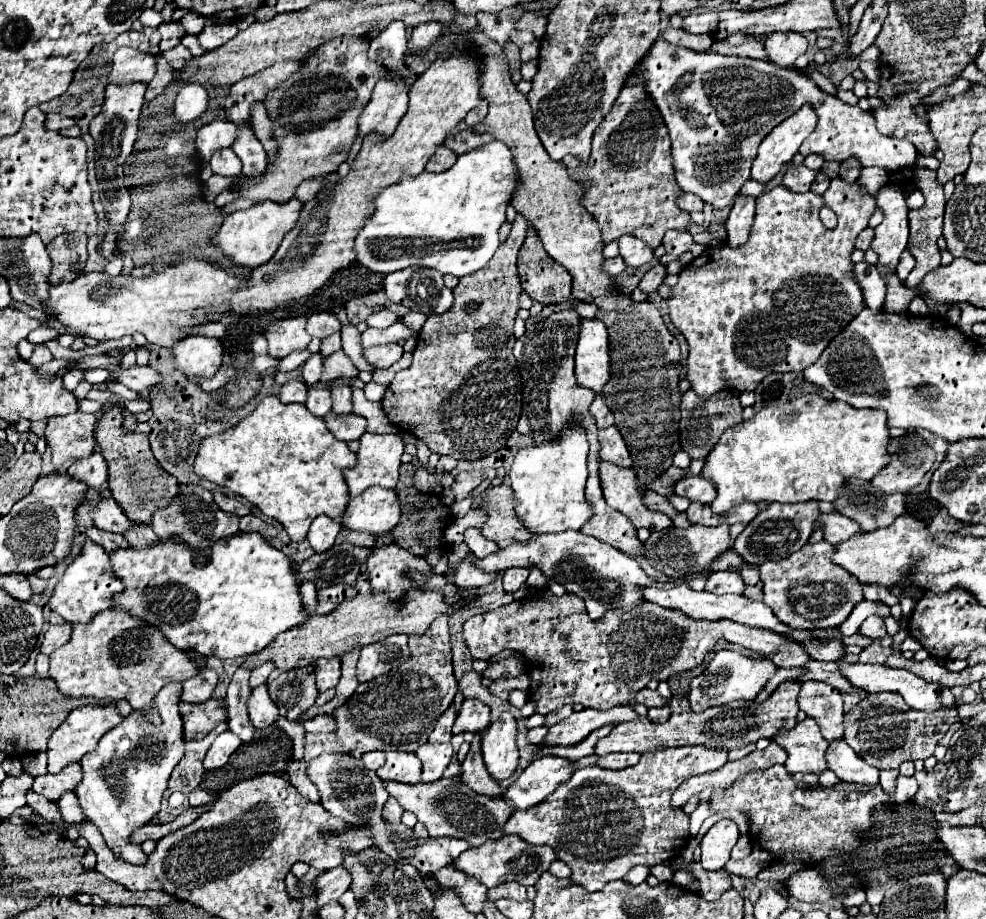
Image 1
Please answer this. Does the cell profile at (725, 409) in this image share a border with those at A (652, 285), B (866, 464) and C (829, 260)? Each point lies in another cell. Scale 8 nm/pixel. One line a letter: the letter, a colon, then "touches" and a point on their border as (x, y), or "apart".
A: apart
B: touches (722, 433)
C: touches (714, 393)

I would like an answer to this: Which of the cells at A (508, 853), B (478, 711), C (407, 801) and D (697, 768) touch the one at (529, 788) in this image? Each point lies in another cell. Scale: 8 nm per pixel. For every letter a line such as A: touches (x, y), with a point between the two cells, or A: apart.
A: apart
B: apart
C: touches (510, 802)
D: touches (549, 796)

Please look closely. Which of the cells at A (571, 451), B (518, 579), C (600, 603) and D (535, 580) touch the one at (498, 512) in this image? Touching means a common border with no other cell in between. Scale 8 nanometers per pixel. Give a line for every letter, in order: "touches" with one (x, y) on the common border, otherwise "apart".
A: touches (517, 514)
B: apart
C: touches (523, 541)
D: apart

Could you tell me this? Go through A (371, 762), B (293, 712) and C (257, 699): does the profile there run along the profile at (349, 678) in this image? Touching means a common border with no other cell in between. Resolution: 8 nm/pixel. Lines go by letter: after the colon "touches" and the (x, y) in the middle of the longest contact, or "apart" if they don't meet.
A: apart
B: touches (305, 710)
C: apart

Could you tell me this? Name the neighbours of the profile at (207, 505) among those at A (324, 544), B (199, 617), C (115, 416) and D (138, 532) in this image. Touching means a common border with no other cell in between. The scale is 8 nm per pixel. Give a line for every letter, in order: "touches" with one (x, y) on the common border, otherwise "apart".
A: apart
B: touches (180, 540)
C: touches (167, 506)
D: touches (154, 532)

